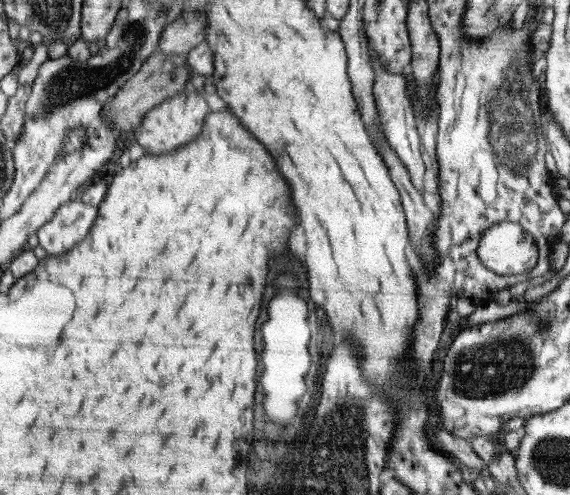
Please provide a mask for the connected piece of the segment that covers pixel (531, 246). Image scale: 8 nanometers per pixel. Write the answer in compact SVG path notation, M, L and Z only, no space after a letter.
M495 224L480 236L478 255L487 268L503 276L518 276L531 270L541 252L532 238L519 224Z

